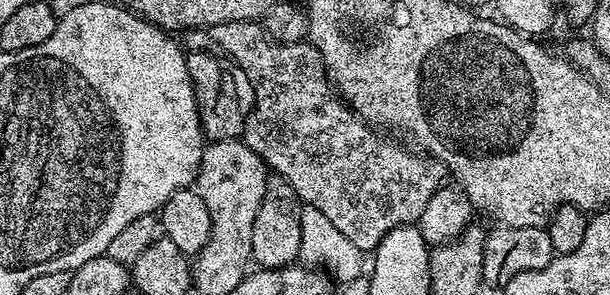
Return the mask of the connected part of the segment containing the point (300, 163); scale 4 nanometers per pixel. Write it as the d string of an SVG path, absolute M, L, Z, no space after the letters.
M229 21L225 25L198 27L186 32L185 39L187 51L211 51L220 47L243 70L244 77L251 82L254 103L253 115L248 114L244 120L242 142L253 148L278 178L293 185L304 204L325 213L334 228L339 229L362 253L374 252L393 229L418 224L421 213L425 213L425 205L429 205L435 191L444 186L449 175L444 163L390 143L387 140L390 138L368 127L339 98L327 77L321 57L310 42L275 42L255 21Z

